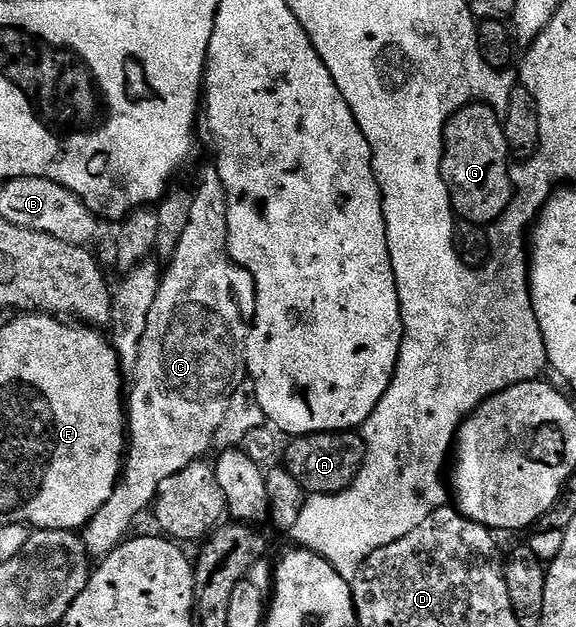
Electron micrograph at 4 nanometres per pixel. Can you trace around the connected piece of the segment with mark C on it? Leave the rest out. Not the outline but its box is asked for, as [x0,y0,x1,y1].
[81,164,249,560]

